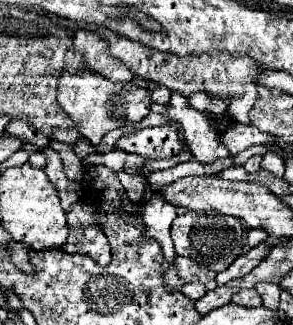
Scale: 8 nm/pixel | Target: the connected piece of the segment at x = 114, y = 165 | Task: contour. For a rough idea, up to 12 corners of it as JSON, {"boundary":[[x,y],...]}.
{"boundary":[[115,149],[105,155],[93,153],[85,163],[105,165],[123,171],[125,151]]}

